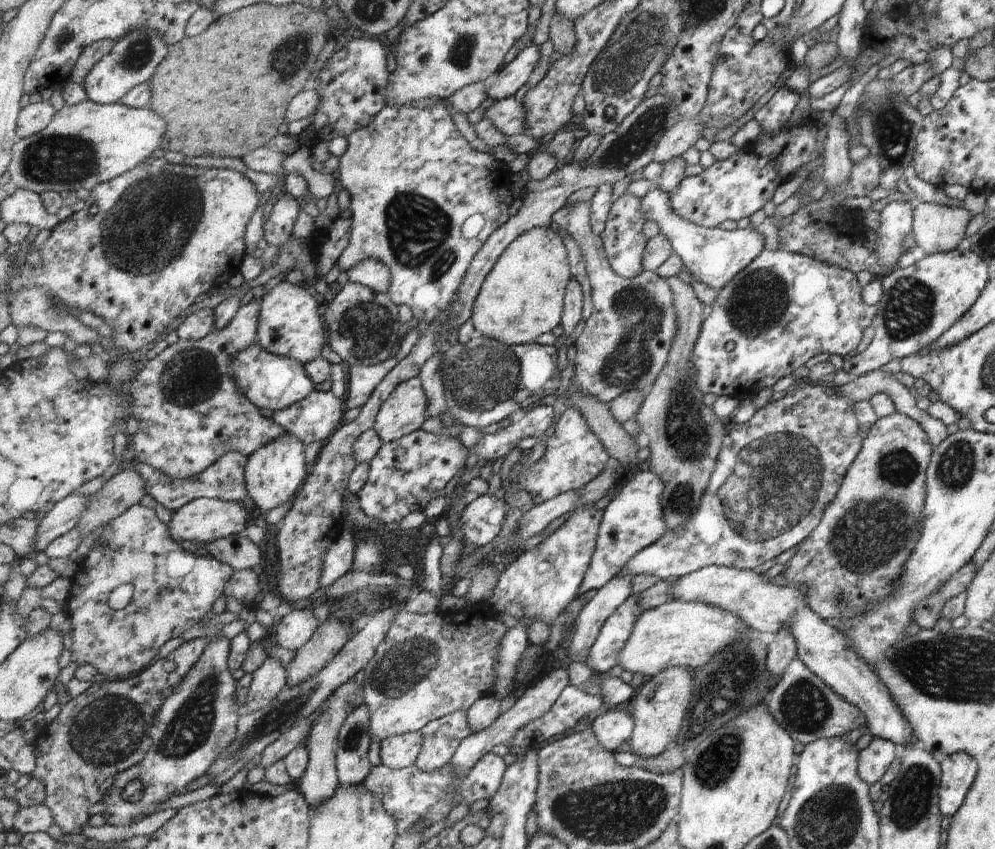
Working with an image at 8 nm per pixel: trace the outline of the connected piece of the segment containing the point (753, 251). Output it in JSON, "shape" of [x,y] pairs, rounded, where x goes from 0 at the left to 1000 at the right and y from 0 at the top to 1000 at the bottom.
{"shape":[[[654,223],[645,233],[645,243],[650,260],[660,261],[666,278],[674,283],[677,298],[696,323],[696,330],[710,335],[719,343],[725,342],[725,338],[729,337],[741,320],[749,316],[768,294],[768,279],[757,267],[729,272],[721,267],[711,270],[701,266],[682,254],[674,243],[673,229],[662,223]]]}

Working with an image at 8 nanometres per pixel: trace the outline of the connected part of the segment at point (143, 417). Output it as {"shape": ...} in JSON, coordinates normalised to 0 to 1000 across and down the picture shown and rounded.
{"shape":[[[250,353],[230,385],[215,389],[202,400],[180,399],[154,424],[147,426],[147,432],[132,452],[130,462],[130,482],[134,492],[139,496],[140,504],[130,515],[130,537],[136,544],[153,548],[176,564],[192,564],[194,561],[201,561],[202,556],[217,547],[228,532],[244,532],[246,537],[251,537],[288,511],[284,502],[273,492],[266,492],[260,481],[240,462],[240,455],[234,448],[232,438],[234,423],[258,399],[261,372],[262,355]]]}

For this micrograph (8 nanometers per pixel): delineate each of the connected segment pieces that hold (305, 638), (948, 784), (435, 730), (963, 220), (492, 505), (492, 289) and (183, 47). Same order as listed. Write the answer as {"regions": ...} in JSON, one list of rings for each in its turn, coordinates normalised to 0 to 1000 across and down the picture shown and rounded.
{"regions":[[[[296,715],[289,724],[276,734],[275,743],[279,760],[297,768],[307,762],[322,740],[314,718]]],[[[970,886],[954,888],[945,900],[943,954],[949,961],[958,961],[966,949],[981,914],[981,895]]],[[[461,836],[424,859],[426,883],[418,900],[427,909],[446,905],[458,890],[462,876],[476,865],[469,836]]],[[[921,238],[917,243],[917,276],[920,289],[930,300],[958,294],[970,282],[969,272],[977,253],[965,244],[952,244],[936,239]]],[[[493,582],[479,585],[470,594],[463,609],[463,629],[480,644],[493,641],[506,624],[512,594]]],[[[540,267],[522,278],[502,304],[493,323],[485,335],[483,345],[477,353],[474,379],[483,393],[493,400],[502,400],[512,408],[528,406],[537,403],[544,393],[558,389],[564,383],[567,352],[575,327],[575,313],[571,292],[562,273],[556,269]]],[[[259,4],[221,19],[206,40],[200,40],[196,45],[187,44],[185,47],[182,47],[182,51],[172,53],[170,55],[170,65],[166,68],[165,74],[158,80],[157,90],[154,90],[151,97],[154,111],[152,128],[156,130],[160,137],[166,137],[166,141],[170,141],[170,155],[166,158],[166,165],[162,167],[161,174],[166,177],[166,179],[172,179],[172,177],[174,179],[182,179],[182,181],[186,181],[186,185],[192,184],[192,186],[196,186],[196,184],[222,186],[224,184],[234,184],[243,187],[260,174],[273,171],[272,163],[274,163],[274,158],[276,160],[280,158],[278,155],[280,148],[287,144],[288,132],[294,115],[297,115],[303,108],[310,106],[310,95],[313,93],[317,78],[319,78],[319,68],[321,68],[323,59],[327,57],[327,51],[332,46],[331,39],[331,21],[329,21],[326,12],[309,9],[301,4],[290,5],[290,7]]]]}

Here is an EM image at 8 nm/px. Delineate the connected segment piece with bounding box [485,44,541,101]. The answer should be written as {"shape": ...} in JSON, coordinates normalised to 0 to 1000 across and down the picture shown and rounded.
{"shape":[[[534,53],[527,57],[510,77],[506,78],[487,98],[489,114],[497,119],[509,118],[518,113],[522,104],[529,101],[542,78],[544,71],[544,53]]]}

